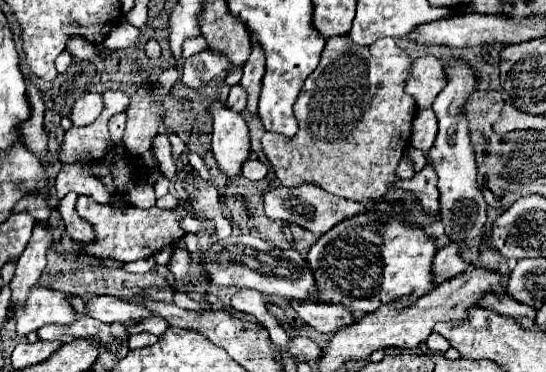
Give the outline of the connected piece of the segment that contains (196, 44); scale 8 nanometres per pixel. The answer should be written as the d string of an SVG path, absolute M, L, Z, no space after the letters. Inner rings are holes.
M197 36L197 38L189 38L183 42L183 58L191 56L191 54L197 54L201 50L207 48L207 40L203 36Z

